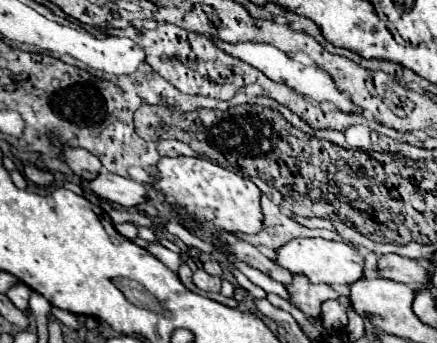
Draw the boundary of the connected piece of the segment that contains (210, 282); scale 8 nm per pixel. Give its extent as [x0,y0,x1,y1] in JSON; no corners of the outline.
[192,269,222,291]

